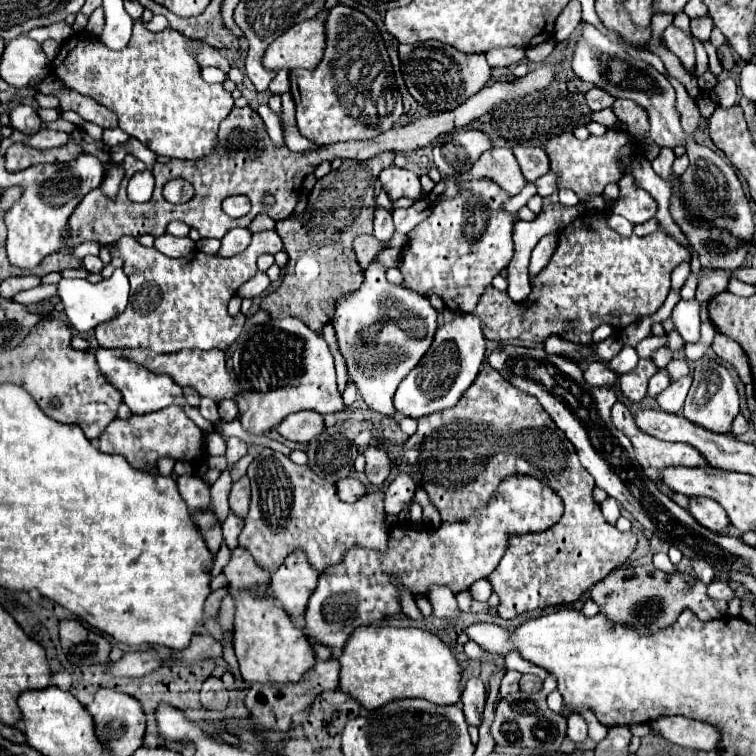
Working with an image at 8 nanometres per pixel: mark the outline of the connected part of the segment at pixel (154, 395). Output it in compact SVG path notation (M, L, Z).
M98 349L96 351L96 361L100 365L100 371L106 375L106 379L122 391L122 397L124 397L124 403L130 407L130 411L134 415L144 415L144 413L152 413L152 411L160 411L168 405L178 405L184 409L184 413L204 431L204 433L212 433L212 423L208 423L198 407L192 407L186 399L184 399L184 393L182 393L182 387L176 385L168 375L156 375L144 367L140 367L138 363L132 363L130 359L124 359L124 355L116 349Z

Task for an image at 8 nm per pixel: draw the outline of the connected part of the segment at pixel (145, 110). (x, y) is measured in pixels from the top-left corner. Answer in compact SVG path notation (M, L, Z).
M140 19L134 21L132 39L122 51L112 51L96 35L80 31L60 45L52 73L64 87L114 111L120 129L156 155L200 159L212 151L218 125L232 111L234 99L220 83L208 85L202 79L200 67L188 51L194 41L202 43L170 27L162 33L152 33Z

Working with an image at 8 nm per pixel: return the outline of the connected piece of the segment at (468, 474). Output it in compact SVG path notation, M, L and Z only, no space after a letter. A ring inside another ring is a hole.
M486 363L482 365L472 387L468 387L468 391L460 397L456 407L418 419L418 431L406 441L404 455L412 467L412 473L418 477L420 487L428 491L430 503L440 511L442 521L462 521L472 511L484 507L498 483L508 475L532 475L550 485L562 497L562 519L548 531L512 537L500 565L488 575L492 589L500 597L498 615L502 619L514 619L532 609L570 605L578 601L582 593L604 579L614 567L624 565L636 547L636 535L632 531L622 533L614 525L608 525L602 517L600 505L592 499L592 475L580 465L574 445L554 425L550 415L538 405L534 397L512 387L496 369L488 367Z

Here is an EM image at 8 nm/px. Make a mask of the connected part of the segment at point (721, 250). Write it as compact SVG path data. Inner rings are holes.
M672 195L670 213L674 215L680 229L686 233L686 237L692 243L692 249L698 253L700 263L704 267L714 269L738 269L742 267L748 251L754 247L754 243L742 243L736 237L728 237L726 231L720 229L704 229L696 227L686 221L686 211L680 205L680 199Z

